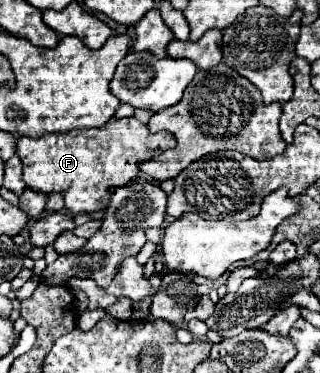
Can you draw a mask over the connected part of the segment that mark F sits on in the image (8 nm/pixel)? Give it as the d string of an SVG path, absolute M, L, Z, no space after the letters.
M113 117L99 129L49 133L39 139L17 139L17 155L23 163L23 181L27 183L27 187L45 195L61 193L65 197L65 207L73 215L103 211L109 203L111 187L131 183L139 175L139 161L151 159L153 155L171 147L175 147L173 135L169 135L167 131L151 133L147 125L143 125L135 117Z

